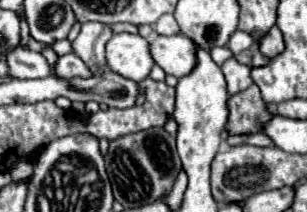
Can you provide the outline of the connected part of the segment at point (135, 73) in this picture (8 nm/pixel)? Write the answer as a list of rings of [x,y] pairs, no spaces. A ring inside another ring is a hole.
[[[114,34],[106,44],[108,68],[130,80],[144,80],[154,68],[154,58],[150,56],[150,44],[140,34]]]

